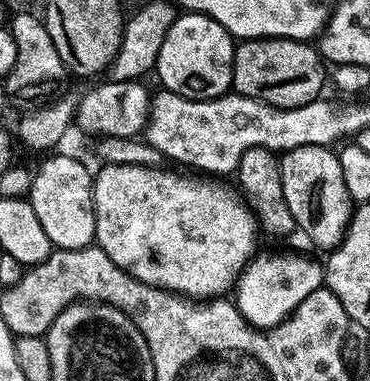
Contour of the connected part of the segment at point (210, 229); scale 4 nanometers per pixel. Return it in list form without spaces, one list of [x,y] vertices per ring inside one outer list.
[[[116,164],[115,166],[103,165],[102,171],[93,175],[94,179],[94,215],[96,216],[96,228],[94,236],[97,246],[124,272],[128,272],[136,280],[144,284],[159,286],[161,290],[170,290],[174,294],[181,294],[195,300],[209,300],[219,296],[226,296],[235,289],[235,283],[242,274],[247,262],[256,254],[254,248],[254,232],[256,234],[256,221],[250,211],[250,207],[237,193],[229,194],[222,186],[200,184],[188,178],[181,178],[173,174],[169,168],[154,169],[144,166],[129,166],[128,164]]]

